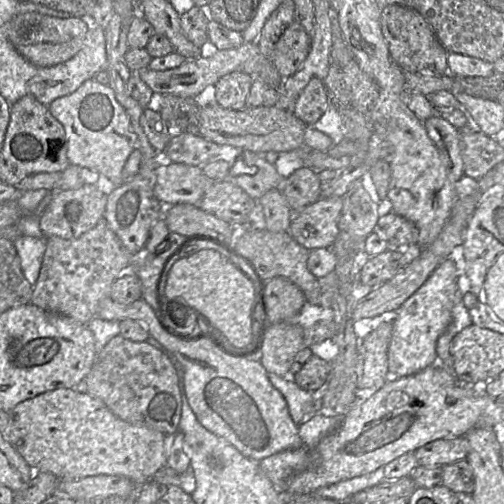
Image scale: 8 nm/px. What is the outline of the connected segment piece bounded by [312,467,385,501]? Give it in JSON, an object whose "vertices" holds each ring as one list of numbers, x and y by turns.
{"vertices":[[380,467,369,474,322,487,312,493,336,501,349,501,354,494,383,482,384,477,384,467]]}

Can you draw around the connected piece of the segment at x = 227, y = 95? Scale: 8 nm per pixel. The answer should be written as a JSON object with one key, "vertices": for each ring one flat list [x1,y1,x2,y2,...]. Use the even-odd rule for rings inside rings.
{"vertices":[[232,72,221,77,215,85,214,101,222,108,242,110,247,106,247,98,254,78,243,72]]}

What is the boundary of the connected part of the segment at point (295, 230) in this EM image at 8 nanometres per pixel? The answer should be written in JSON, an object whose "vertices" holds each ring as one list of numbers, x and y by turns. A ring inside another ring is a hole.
{"vertices":[[332,196,320,198,301,211,293,212,292,210,292,220,289,227,290,235,308,250,331,248,339,234,339,218,343,205,343,197]]}

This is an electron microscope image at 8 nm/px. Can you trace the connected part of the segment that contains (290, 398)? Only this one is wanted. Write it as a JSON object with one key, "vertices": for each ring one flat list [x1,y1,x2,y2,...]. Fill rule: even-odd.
{"vertices":[[268,373,268,378,285,398,290,416,296,425,300,425,321,411,319,409,319,393,302,389,290,377]]}

